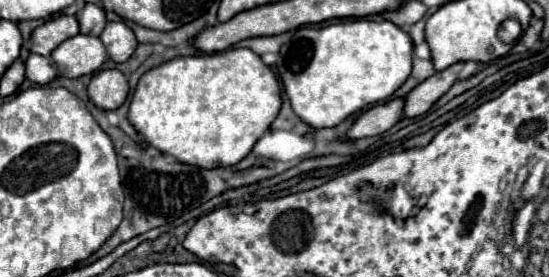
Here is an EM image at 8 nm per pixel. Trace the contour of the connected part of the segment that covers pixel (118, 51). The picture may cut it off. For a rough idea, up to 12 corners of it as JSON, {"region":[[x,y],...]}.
{"region":[[108,23],[100,35],[116,63],[130,59],[138,47],[126,23]]}

